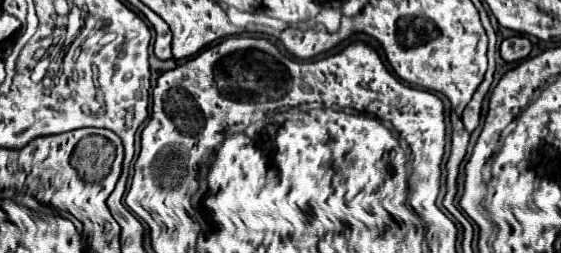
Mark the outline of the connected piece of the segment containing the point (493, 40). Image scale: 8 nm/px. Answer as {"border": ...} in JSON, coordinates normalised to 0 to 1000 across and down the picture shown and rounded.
{"border":[[[872,103],[865,111],[870,146],[870,265],[863,296],[861,324],[857,328],[857,348],[843,372],[840,403],[832,411],[832,427],[825,435],[825,490],[836,522],[843,522],[850,498],[854,498],[854,466],[857,466],[857,419],[861,419],[861,387],[870,372],[875,332],[881,312],[881,289],[884,277],[882,217],[886,209],[886,138],[881,107]]]}

